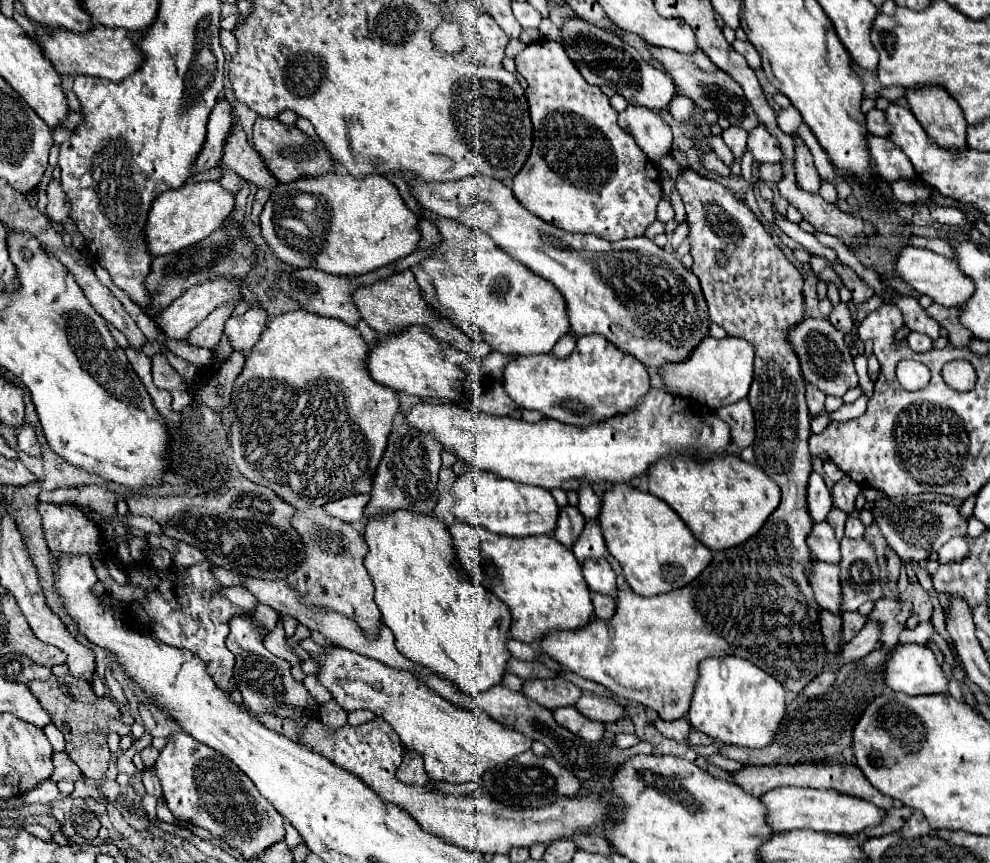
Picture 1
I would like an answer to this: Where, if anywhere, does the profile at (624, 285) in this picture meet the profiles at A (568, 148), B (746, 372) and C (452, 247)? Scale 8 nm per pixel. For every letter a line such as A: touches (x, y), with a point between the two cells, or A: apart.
A: touches (566, 229)
B: touches (684, 357)
C: touches (517, 261)

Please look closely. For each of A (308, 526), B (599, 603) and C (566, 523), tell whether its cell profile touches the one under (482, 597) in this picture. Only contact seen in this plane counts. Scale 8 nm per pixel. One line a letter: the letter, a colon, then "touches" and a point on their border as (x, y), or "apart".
A: touches (370, 577)
B: apart
C: apart

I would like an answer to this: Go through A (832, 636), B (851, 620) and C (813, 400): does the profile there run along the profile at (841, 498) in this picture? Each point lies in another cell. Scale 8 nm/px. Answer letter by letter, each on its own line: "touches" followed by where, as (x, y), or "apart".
A: apart
B: apart
C: apart

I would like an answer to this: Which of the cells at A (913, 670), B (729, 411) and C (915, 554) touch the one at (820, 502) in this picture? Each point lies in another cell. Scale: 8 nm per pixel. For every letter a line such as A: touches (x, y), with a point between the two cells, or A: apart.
A: apart
B: apart
C: apart

